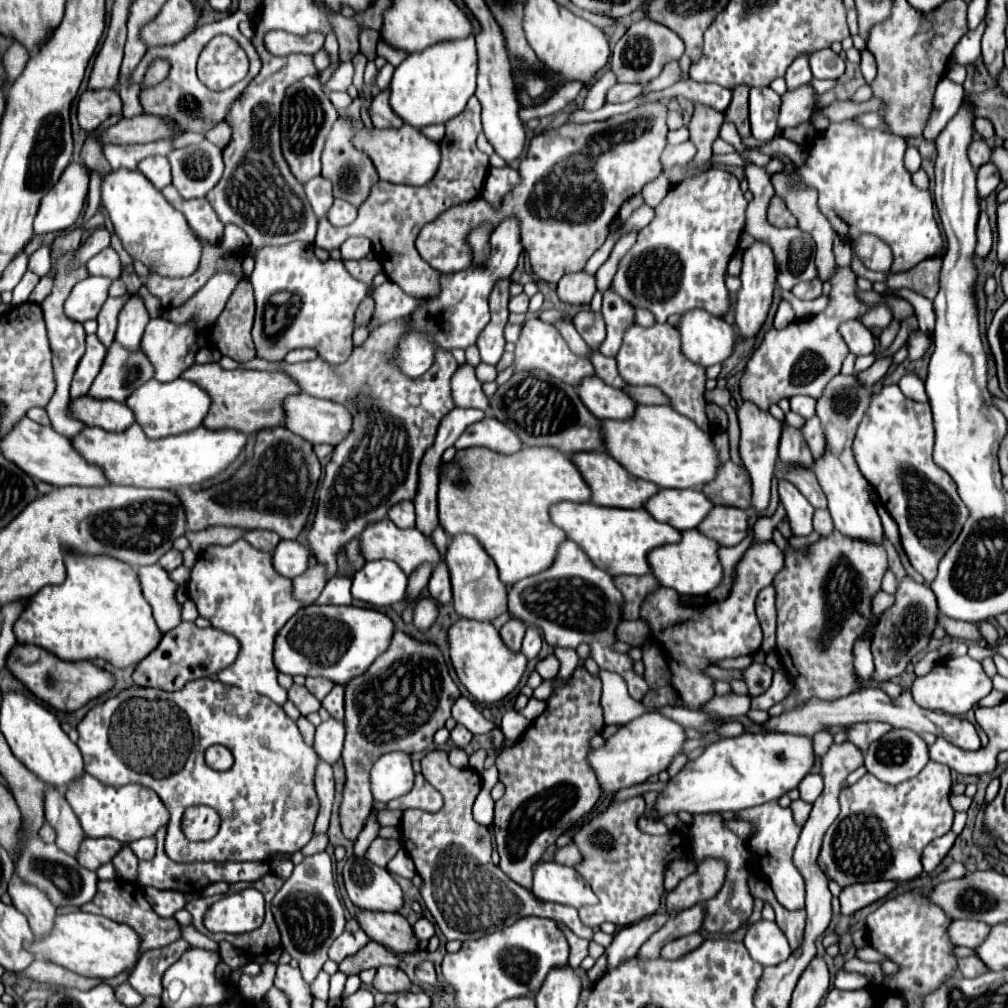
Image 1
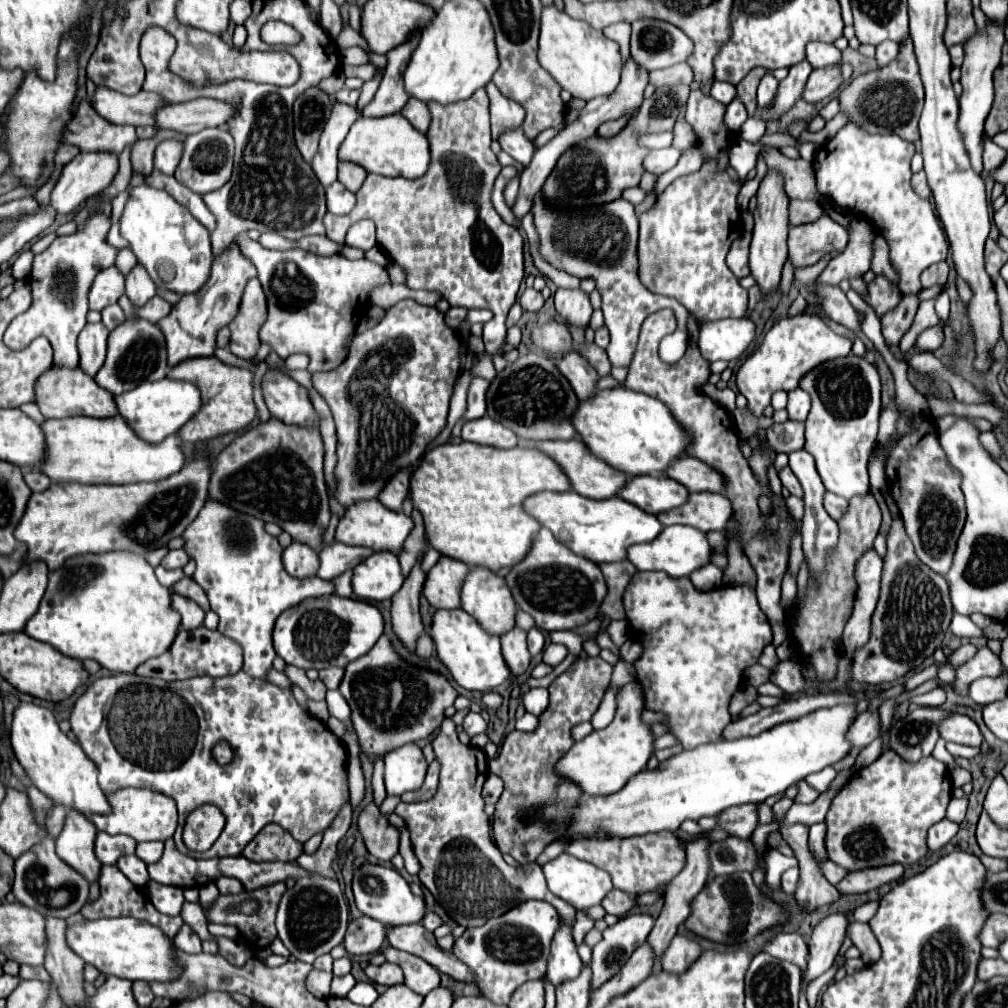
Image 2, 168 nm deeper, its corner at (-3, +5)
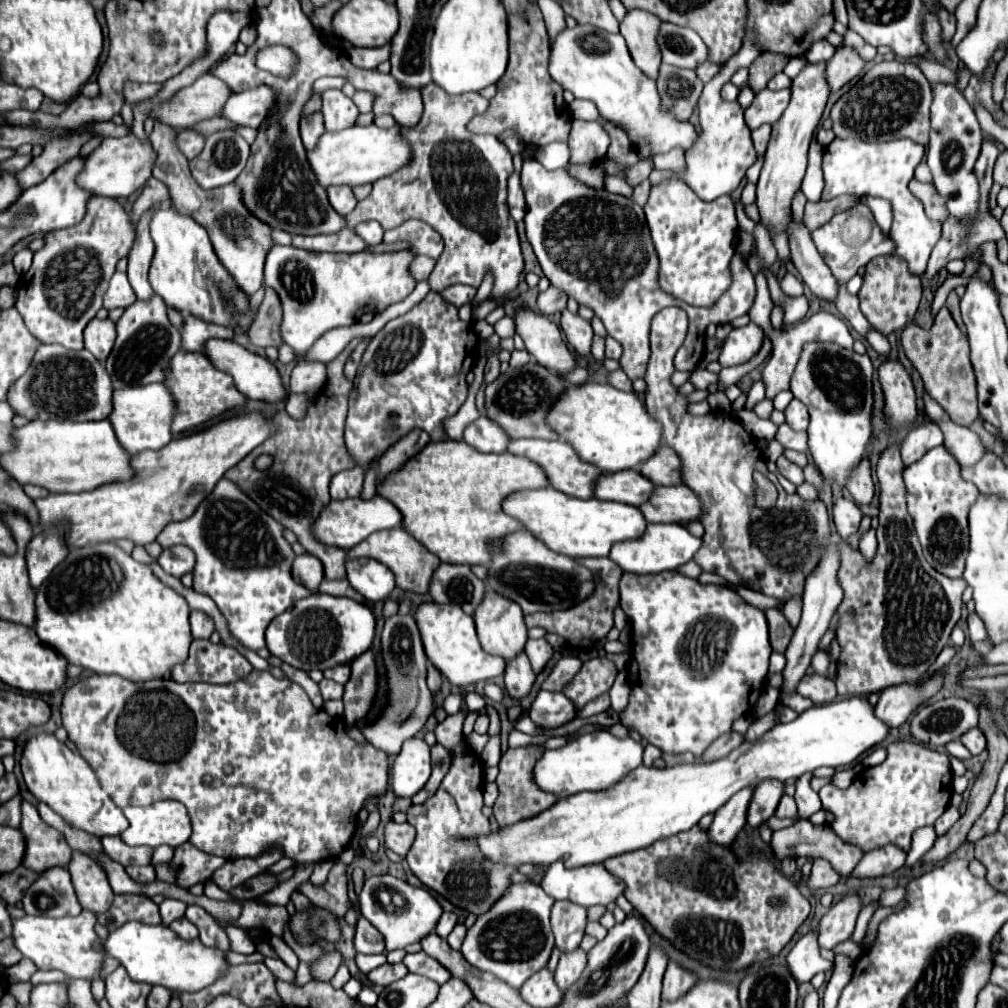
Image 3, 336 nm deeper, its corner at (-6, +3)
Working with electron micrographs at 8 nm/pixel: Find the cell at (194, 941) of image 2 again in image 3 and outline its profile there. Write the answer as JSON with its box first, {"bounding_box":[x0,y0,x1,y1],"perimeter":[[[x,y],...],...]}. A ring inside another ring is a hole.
{"bounding_box":[170,918,198,940],"perimeter":[[[178,918],[178,920],[174,920],[174,922],[170,924],[170,928],[172,928],[178,936],[182,936],[182,938],[186,938],[186,940],[198,938],[198,930],[196,930],[196,926],[194,926],[190,920],[186,920],[186,918]]]}

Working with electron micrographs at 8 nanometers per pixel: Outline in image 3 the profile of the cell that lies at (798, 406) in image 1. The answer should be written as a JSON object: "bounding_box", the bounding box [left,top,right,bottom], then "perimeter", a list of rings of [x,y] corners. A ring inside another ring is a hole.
{"bounding_box":[784,398,808,430],"perimeter":[[[794,398],[788,404],[788,408],[784,410],[784,414],[786,414],[786,424],[792,430],[806,430],[808,428],[808,410],[806,410],[806,406],[800,400]]]}

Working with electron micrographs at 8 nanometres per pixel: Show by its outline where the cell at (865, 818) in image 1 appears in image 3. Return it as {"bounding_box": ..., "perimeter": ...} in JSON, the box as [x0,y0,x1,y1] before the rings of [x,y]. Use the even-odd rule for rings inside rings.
{"bounding_box":[820,742,952,852],"perimeter":[[[892,742],[886,752],[886,760],[860,772],[850,788],[840,790],[834,784],[826,784],[820,790],[824,808],[836,816],[832,830],[864,852],[886,844],[910,850],[912,832],[934,824],[952,796],[952,770],[946,752],[932,750],[920,742]]]}

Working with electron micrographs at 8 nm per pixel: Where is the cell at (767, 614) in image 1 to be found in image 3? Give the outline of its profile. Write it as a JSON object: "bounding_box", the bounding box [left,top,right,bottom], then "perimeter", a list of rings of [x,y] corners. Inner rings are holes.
{"bounding_box":[646,308,832,602],"perimeter":[[[664,308],[652,320],[646,410],[662,424],[664,442],[676,450],[684,466],[682,484],[690,486],[700,502],[704,502],[704,510],[708,510],[702,522],[706,530],[702,536],[702,548],[696,552],[694,562],[704,572],[722,576],[728,584],[752,588],[780,602],[802,596],[804,582],[812,572],[812,566],[820,560],[820,550],[824,550],[828,530],[832,528],[826,504],[820,500],[804,500],[798,494],[788,496],[776,476],[766,468],[760,446],[754,446],[754,438],[732,416],[718,416],[714,412],[706,416],[690,416],[686,412],[686,396],[678,396],[676,386],[670,382],[670,374],[674,372],[672,360],[686,338],[686,328],[688,318],[680,308]],[[754,470],[766,474],[778,488],[778,502],[770,510],[762,510],[754,502]]]}

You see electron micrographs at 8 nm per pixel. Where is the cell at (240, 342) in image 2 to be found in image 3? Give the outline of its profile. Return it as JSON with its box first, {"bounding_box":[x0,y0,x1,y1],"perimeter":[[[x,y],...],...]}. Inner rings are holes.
{"bounding_box":[250,288,284,348],"perimeter":[[[266,288],[264,300],[258,310],[258,318],[250,328],[250,342],[260,348],[266,346],[280,348],[284,344],[284,340],[280,338],[280,318],[282,318],[280,298],[272,288]]]}

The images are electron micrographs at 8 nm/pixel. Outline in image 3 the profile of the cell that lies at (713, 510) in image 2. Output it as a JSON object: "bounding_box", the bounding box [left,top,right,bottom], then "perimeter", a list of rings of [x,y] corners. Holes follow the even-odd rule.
{"bounding_box":[640,486,702,522],"perimeter":[[[658,486],[652,502],[644,502],[640,512],[648,522],[694,522],[702,514],[700,500],[688,486]]]}

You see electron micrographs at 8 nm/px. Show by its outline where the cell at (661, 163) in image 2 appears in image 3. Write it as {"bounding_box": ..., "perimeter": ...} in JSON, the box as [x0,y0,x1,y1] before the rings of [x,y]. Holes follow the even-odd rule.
{"bounding_box":[624,160,652,186],"perimeter":[[[640,160],[636,166],[630,166],[630,168],[628,168],[628,174],[624,176],[624,180],[626,180],[630,186],[638,186],[640,182],[644,182],[644,180],[648,178],[650,172],[652,172],[650,162]]]}

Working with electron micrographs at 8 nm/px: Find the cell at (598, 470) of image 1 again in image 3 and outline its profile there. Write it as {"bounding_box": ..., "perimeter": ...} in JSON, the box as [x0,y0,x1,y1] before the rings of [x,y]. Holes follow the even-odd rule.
{"bounding_box":[508,440,602,498],"perimeter":[[[510,440],[508,452],[516,454],[516,456],[526,456],[528,460],[540,464],[540,468],[548,476],[550,486],[556,488],[556,490],[562,490],[564,494],[574,496],[574,498],[592,498],[594,482],[602,474],[602,470],[598,470],[596,466],[592,466],[588,462],[582,462],[576,456],[576,452],[572,450],[572,446],[568,446],[568,442],[562,442],[562,440],[556,440],[556,442],[548,442],[548,440]]]}

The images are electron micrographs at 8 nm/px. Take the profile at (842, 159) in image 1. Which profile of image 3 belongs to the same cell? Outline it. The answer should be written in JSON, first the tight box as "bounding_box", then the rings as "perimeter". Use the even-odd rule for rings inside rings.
{"bounding_box":[822,138,940,274],"perimeter":[[[836,138],[830,146],[824,148],[822,172],[824,172],[824,190],[822,200],[832,200],[842,194],[854,196],[876,196],[892,202],[894,222],[892,222],[892,240],[896,242],[894,254],[908,262],[910,272],[924,274],[932,248],[940,240],[940,222],[932,222],[924,214],[922,202],[912,196],[908,182],[914,178],[916,166],[924,158],[924,146],[912,140],[894,140],[884,144],[870,144],[860,140],[842,140]]]}

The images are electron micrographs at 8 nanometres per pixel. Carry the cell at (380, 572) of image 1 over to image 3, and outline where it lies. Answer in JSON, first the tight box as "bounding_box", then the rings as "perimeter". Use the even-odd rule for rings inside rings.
{"bounding_box":[346,558,394,602],"perimeter":[[[356,558],[352,562],[346,560],[348,582],[370,602],[386,600],[394,590],[394,574],[388,566],[380,562],[372,562],[372,558]]]}

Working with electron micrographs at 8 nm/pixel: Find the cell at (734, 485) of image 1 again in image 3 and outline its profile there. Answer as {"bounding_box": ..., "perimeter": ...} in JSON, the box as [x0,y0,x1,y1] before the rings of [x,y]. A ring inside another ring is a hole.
{"bounding_box":[640,446,682,486],"perimeter":[[[660,446],[660,450],[656,450],[648,462],[640,464],[640,474],[658,486],[676,486],[680,484],[682,464],[670,446]]]}

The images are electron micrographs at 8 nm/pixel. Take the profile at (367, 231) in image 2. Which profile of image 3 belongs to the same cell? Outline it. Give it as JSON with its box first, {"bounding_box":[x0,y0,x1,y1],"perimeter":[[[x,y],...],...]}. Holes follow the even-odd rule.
{"bounding_box":[354,220,384,246],"perimeter":[[[376,220],[360,222],[354,230],[356,230],[356,234],[358,234],[360,238],[364,238],[370,246],[376,246],[376,244],[382,242],[382,234],[384,234],[384,230],[382,230],[382,226],[380,226]]]}

